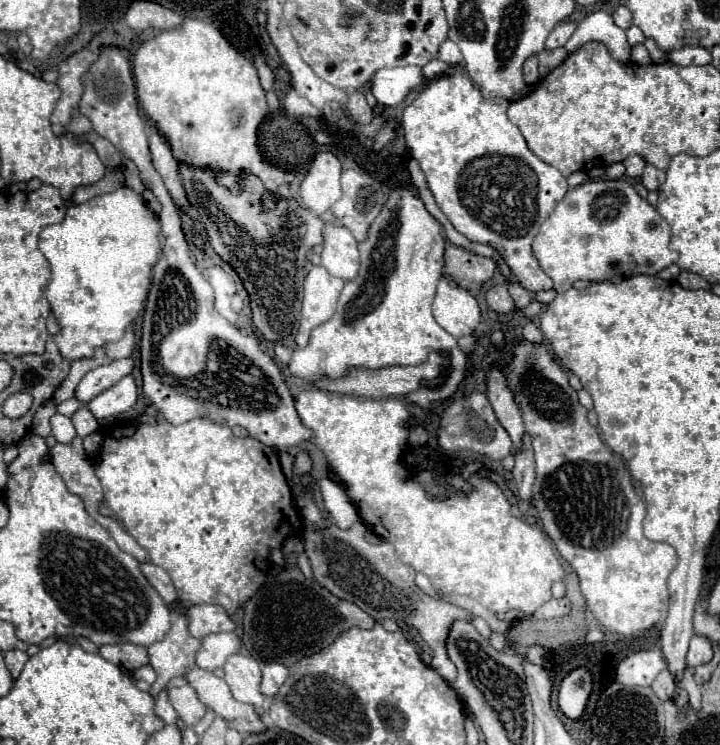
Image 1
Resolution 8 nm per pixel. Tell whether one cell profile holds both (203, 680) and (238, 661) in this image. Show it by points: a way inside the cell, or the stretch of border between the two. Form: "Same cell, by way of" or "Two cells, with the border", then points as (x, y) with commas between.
Two cells, with the border (225, 681), (237, 701), (251, 704), (260, 714), (265, 715)

